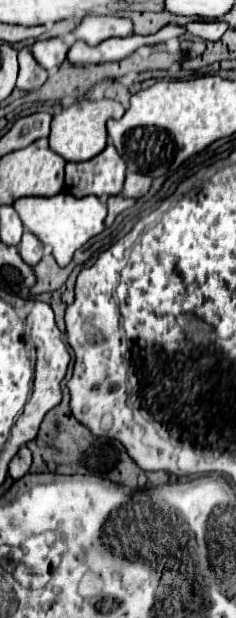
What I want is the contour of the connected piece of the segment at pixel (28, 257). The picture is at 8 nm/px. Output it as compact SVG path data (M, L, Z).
M24 231L18 253L20 253L24 263L36 265L42 259L42 243L36 239L36 235L32 235L30 231Z

